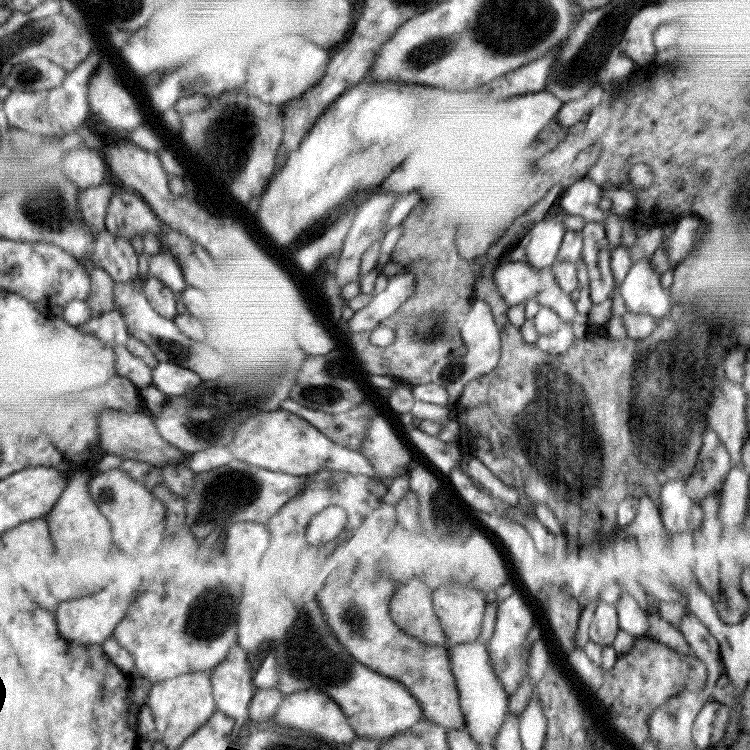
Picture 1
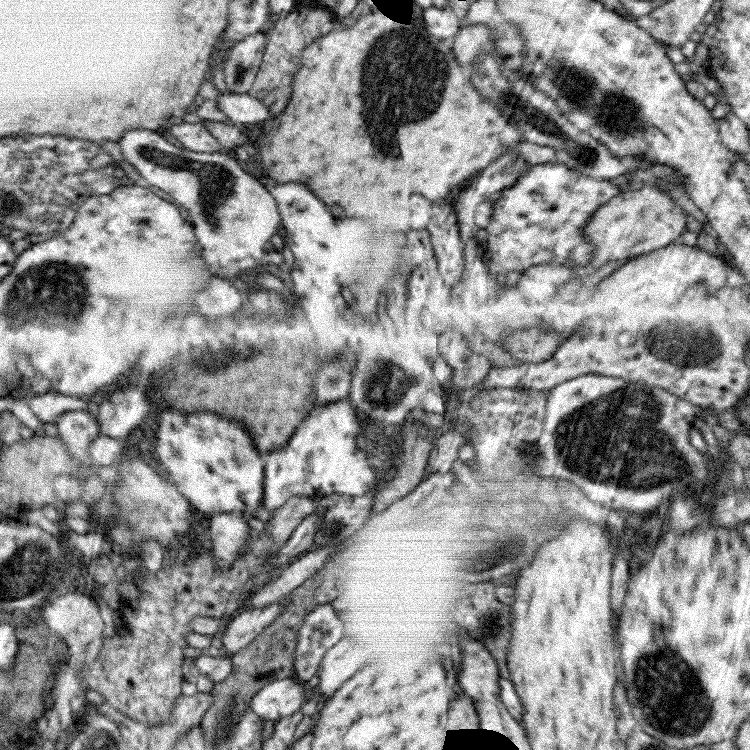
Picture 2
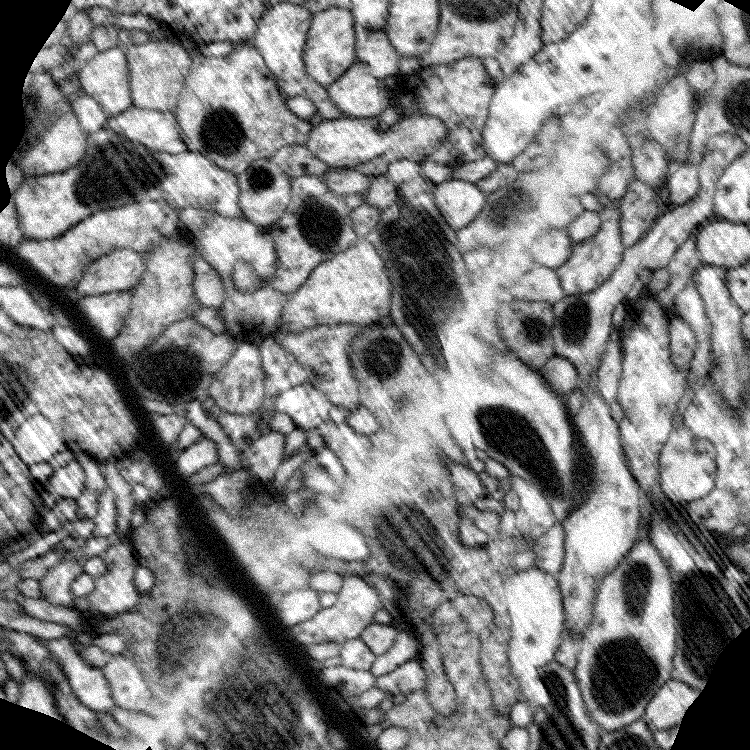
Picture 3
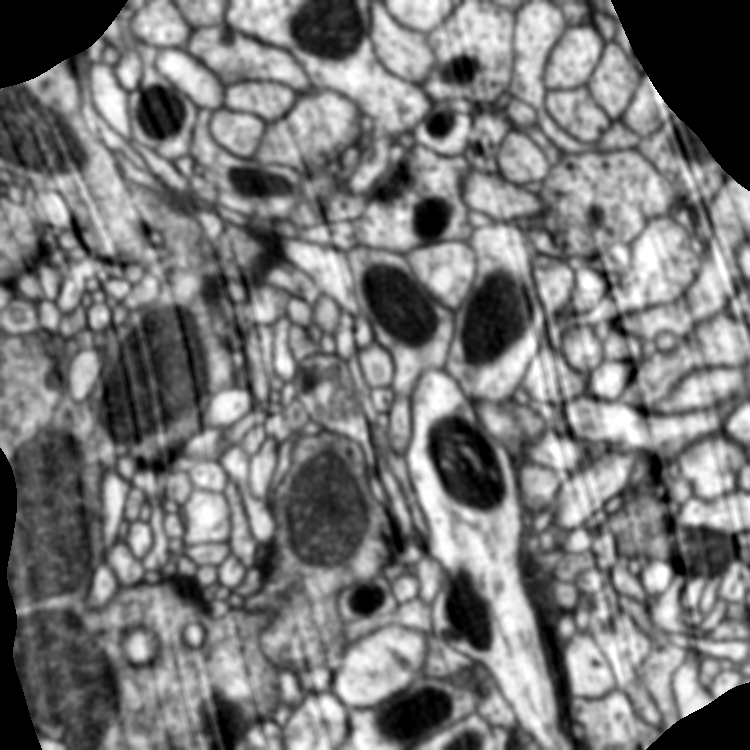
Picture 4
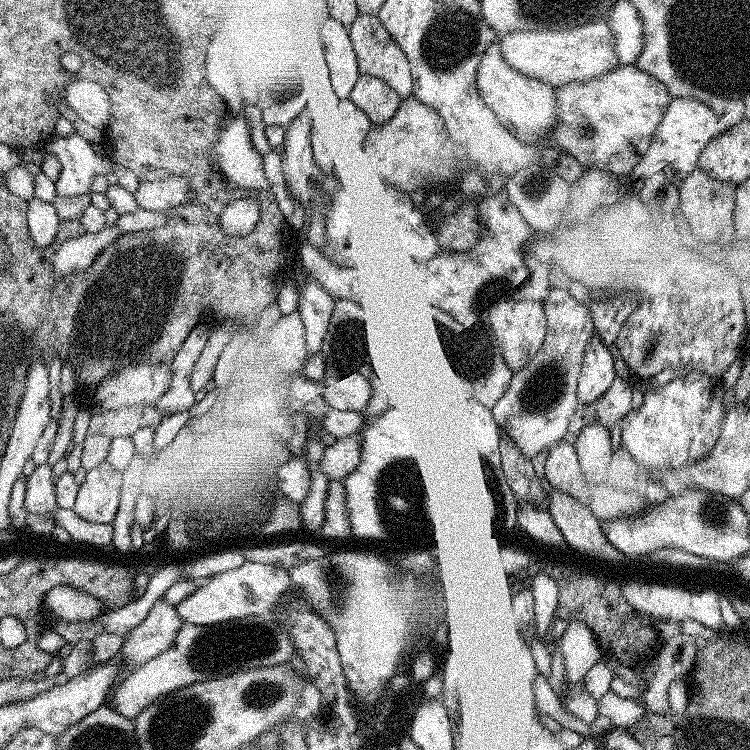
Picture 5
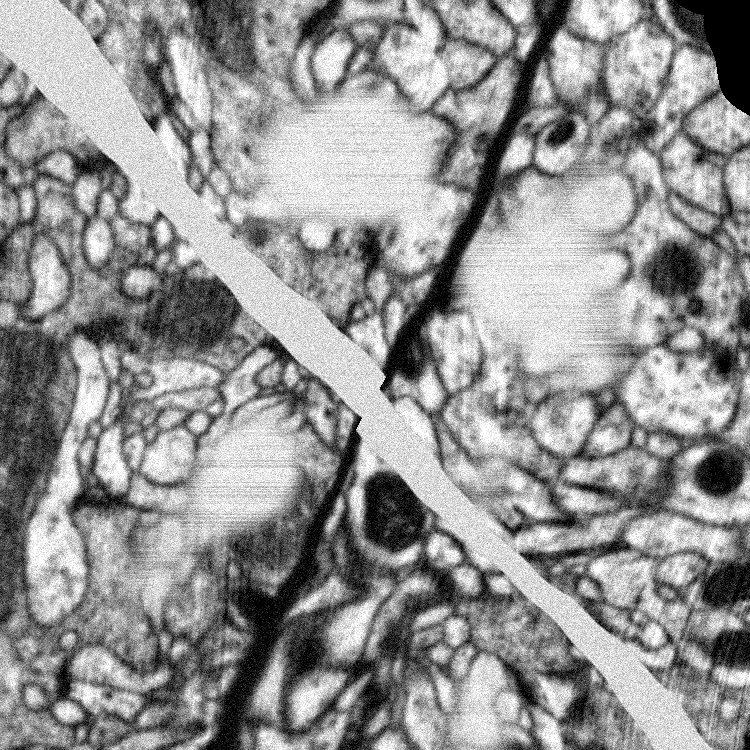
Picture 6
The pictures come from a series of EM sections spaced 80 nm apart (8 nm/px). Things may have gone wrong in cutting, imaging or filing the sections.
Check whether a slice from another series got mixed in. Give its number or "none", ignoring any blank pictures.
2

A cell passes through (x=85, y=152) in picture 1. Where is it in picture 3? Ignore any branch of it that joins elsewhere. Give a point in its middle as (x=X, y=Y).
(x=682, y=184)

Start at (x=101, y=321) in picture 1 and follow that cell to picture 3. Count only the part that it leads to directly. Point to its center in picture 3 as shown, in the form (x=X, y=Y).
(x=537, y=154)

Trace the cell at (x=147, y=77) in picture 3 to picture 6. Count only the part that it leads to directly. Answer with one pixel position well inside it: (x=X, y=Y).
(x=602, y=16)

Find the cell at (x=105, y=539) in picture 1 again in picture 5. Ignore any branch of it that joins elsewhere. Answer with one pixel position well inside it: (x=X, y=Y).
(x=708, y=205)

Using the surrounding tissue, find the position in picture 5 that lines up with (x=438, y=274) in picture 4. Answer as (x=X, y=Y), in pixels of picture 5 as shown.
(x=512, y=330)

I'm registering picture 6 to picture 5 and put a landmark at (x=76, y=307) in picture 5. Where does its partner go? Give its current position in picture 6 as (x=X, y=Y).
(x=127, y=325)

